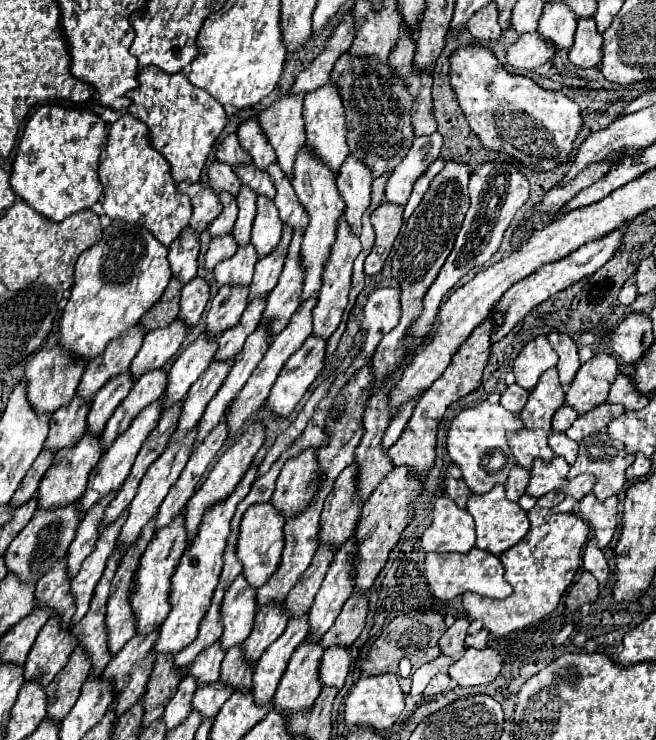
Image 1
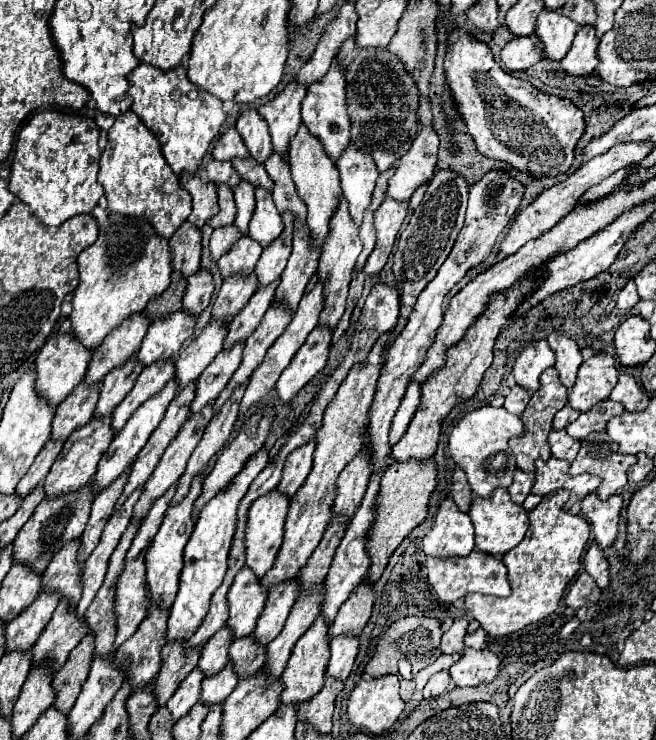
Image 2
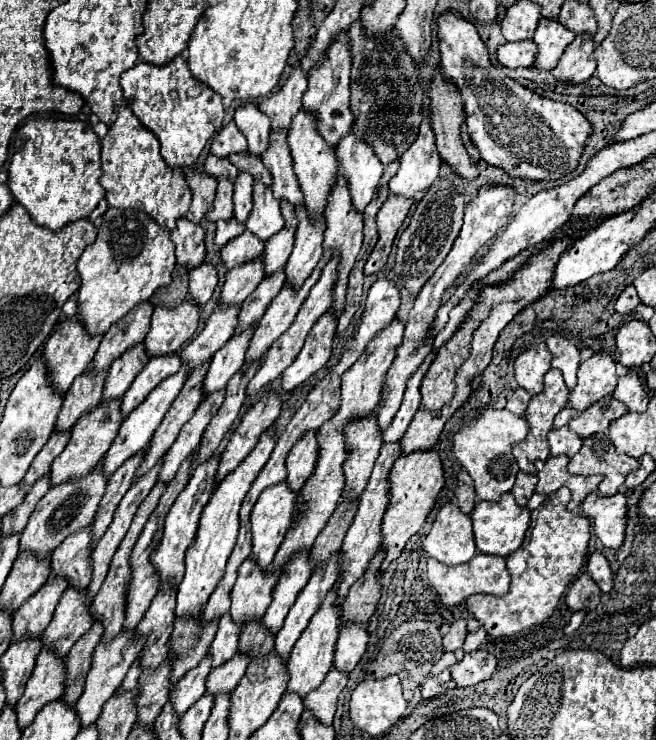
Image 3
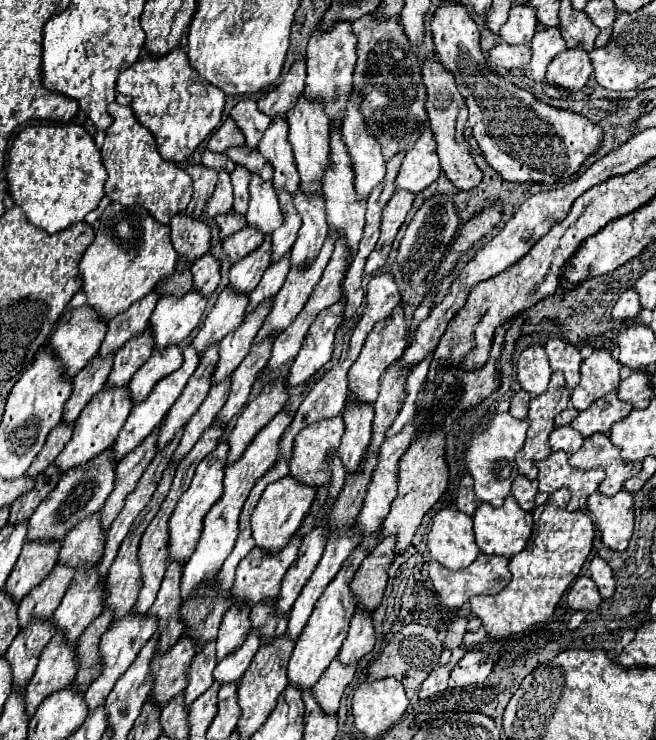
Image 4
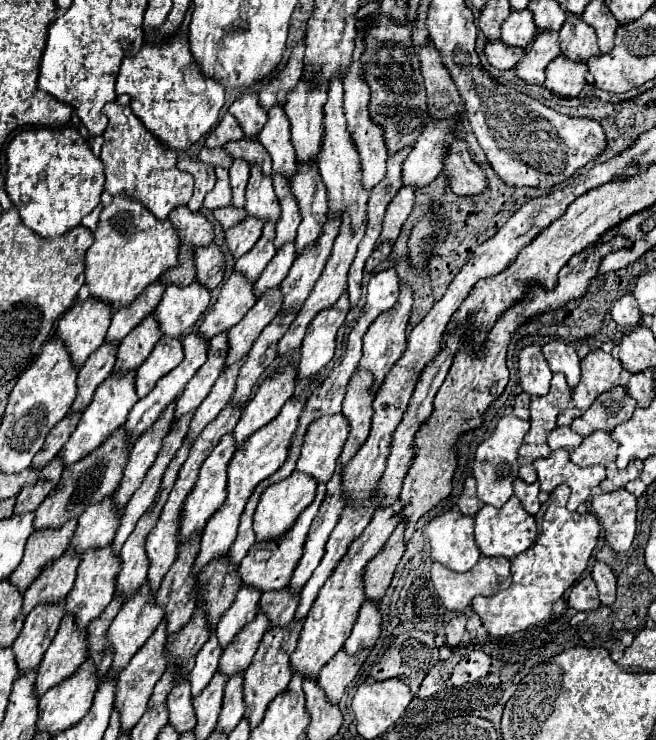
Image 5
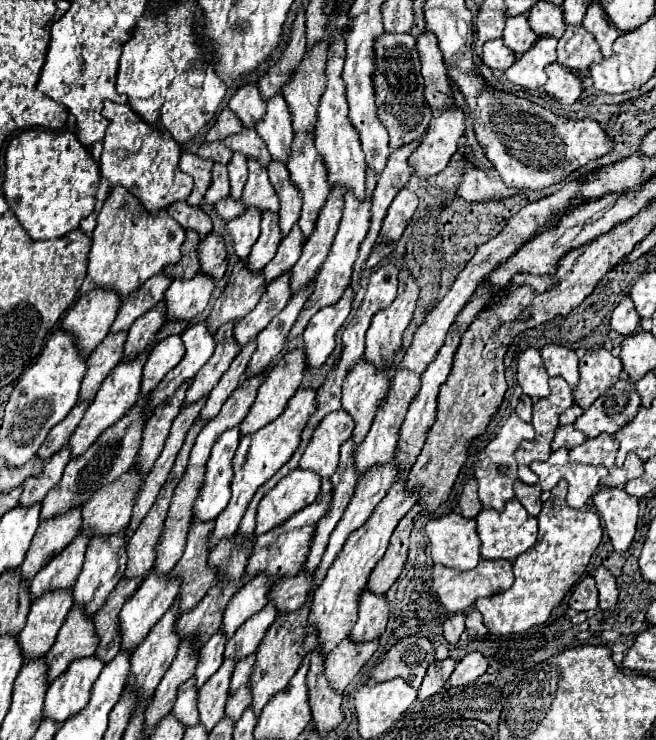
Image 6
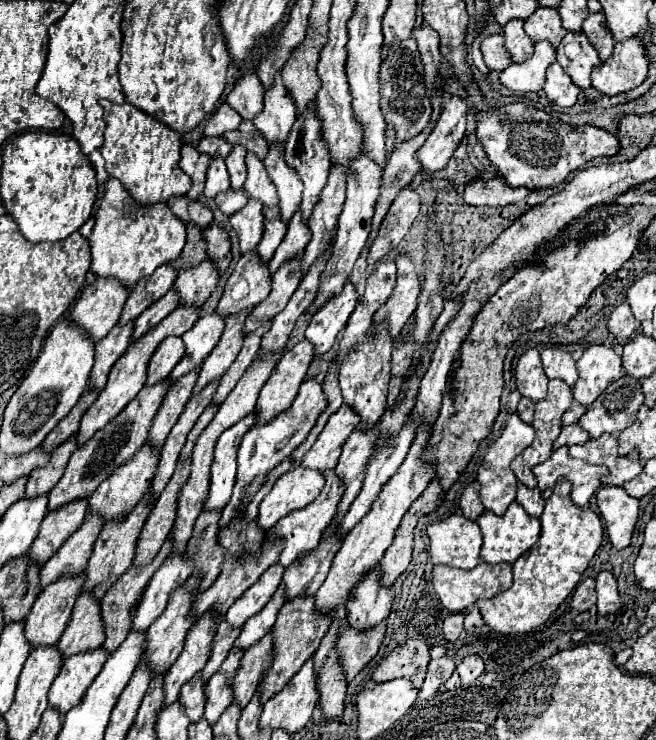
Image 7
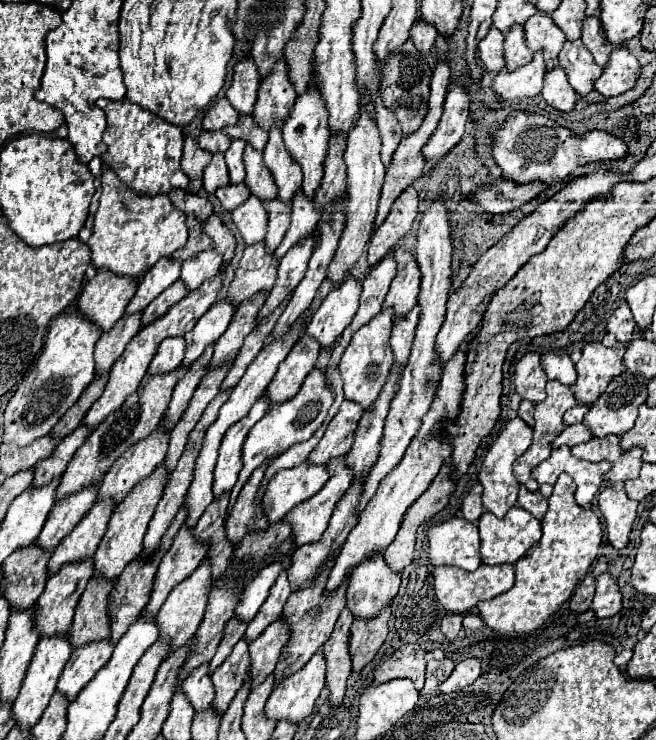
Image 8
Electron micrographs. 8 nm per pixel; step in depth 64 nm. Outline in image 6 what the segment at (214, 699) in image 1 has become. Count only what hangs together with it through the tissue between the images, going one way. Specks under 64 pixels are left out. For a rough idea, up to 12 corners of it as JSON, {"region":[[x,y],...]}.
{"region":[[266,604],[226,644],[226,658],[242,660],[256,650],[276,618]]}

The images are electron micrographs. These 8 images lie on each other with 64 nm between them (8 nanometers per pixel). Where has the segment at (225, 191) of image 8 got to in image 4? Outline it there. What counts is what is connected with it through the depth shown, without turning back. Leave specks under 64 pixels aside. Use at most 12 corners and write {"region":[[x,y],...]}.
{"region":[[238,212],[216,216],[220,238],[238,232],[246,226],[244,216]]}

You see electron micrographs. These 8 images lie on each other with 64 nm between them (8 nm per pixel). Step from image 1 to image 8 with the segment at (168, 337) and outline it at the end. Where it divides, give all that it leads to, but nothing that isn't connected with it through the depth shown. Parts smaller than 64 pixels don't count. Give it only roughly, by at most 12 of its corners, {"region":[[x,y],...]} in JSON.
{"region":[[214,248],[184,260],[180,278],[188,290],[216,276],[222,256]]}

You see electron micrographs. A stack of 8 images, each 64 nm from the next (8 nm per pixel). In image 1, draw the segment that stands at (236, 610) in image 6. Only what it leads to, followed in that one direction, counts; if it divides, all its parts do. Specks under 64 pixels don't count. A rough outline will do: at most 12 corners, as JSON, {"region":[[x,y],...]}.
{"region":[[220,642],[204,648],[190,666],[198,684],[220,678],[226,652]]}

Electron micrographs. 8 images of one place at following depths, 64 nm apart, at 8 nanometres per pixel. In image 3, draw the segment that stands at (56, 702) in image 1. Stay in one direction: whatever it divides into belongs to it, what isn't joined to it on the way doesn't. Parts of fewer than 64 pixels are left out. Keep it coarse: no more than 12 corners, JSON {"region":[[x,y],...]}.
{"region":[[100,624],[72,646],[66,656],[68,680],[62,700],[74,704],[84,690]]}

